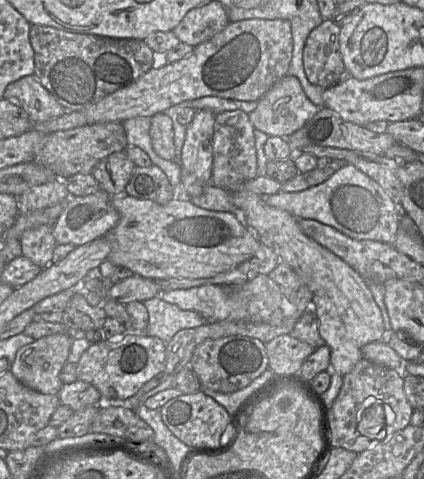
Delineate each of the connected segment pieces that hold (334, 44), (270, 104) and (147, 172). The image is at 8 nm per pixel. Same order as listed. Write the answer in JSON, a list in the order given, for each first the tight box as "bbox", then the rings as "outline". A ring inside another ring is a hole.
[{"bbox":[303,19,347,89],"outline":[[[331,19],[314,28],[305,42],[303,66],[308,80],[328,89],[347,78],[340,52],[340,26]]]},{"bbox":[249,74,319,138],"outline":[[[288,74],[276,82],[258,101],[257,107],[249,114],[249,118],[254,129],[269,136],[287,138],[302,128],[319,109],[307,97],[298,78]]]},{"bbox":[125,166,175,204],"outline":[[[135,166],[125,186],[125,192],[139,199],[149,199],[159,204],[166,204],[175,198],[175,188],[158,166]]]}]

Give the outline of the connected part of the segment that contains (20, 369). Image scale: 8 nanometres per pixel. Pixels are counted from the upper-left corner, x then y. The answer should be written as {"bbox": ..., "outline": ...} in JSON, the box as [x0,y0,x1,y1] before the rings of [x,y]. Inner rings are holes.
{"bbox":[9,333,73,395],"outline":[[[57,333],[35,339],[17,350],[9,370],[26,387],[42,394],[58,395],[63,386],[60,371],[69,356],[73,340],[68,333]]]}

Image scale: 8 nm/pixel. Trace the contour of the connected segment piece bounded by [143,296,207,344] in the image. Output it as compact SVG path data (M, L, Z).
M159 296L145 300L143 304L148 313L146 335L157 337L165 344L169 343L178 331L207 323L199 313L182 310Z

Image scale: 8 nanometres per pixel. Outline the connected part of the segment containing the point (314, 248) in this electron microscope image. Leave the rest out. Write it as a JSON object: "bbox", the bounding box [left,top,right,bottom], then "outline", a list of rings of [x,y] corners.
{"bbox":[231,185,385,376],"outline":[[[242,185],[231,191],[234,204],[244,212],[245,225],[256,238],[279,256],[280,262],[291,267],[312,293],[312,302],[319,320],[319,334],[330,348],[331,368],[344,376],[362,359],[361,348],[371,342],[380,341],[385,331],[381,311],[364,279],[341,258],[306,236],[298,225],[298,219],[285,210],[269,206],[264,197],[252,193]]]}

